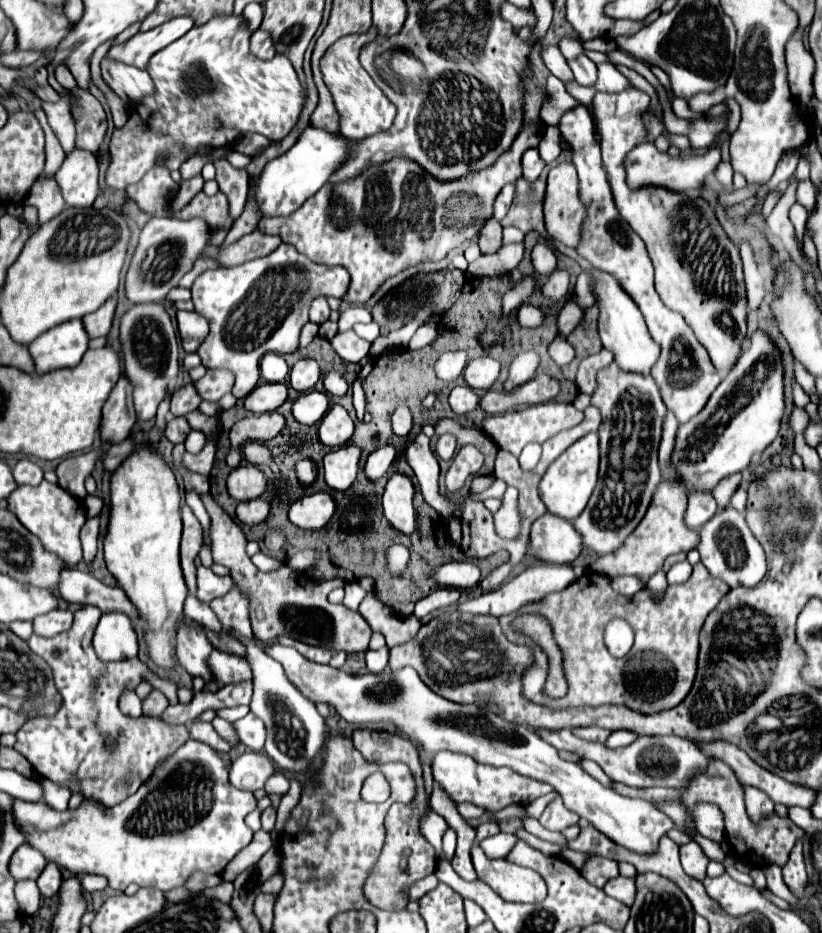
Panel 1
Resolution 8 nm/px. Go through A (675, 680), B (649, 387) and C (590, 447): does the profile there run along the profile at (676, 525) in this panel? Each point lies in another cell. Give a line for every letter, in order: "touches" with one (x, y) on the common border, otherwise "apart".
A: touches (598, 573)
B: touches (653, 493)
C: apart

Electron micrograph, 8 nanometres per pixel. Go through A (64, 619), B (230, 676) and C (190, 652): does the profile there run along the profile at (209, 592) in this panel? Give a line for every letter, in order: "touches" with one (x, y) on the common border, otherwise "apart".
A: apart
B: apart
C: apart

